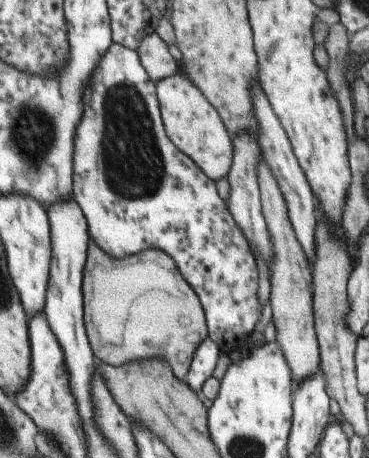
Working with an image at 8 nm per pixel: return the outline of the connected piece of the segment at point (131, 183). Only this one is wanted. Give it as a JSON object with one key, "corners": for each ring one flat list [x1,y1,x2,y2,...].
{"corners":[[112,42,107,51,99,57,99,63,97,63,95,71,91,69,91,77,89,77,85,89,83,89,83,97,85,97,83,99,85,109,83,109,83,117,81,117,79,129,75,131,75,149,73,149,72,197,85,216,89,238,93,239,93,243,103,253,107,253,113,259,123,259,123,257,135,255,135,253,139,253,143,249,158,249,159,251,163,251,165,255,169,255,181,277,191,286,191,289,199,298,205,316,206,337,209,337,219,347,221,353,228,354,234,349,245,348,247,335,253,330,263,309,263,305,260,305,257,300,257,267,255,266,251,249,249,249,245,237,241,235,239,227,235,225,235,221,233,221,226,203,217,194,214,181,211,181,204,173,201,173,195,162,191,161,191,158,187,157,184,153,181,153,173,145,172,141,169,141,167,135,165,135,154,82,147,77,145,69,141,67,137,53,123,45]]}

